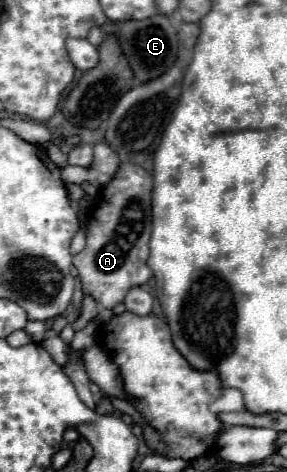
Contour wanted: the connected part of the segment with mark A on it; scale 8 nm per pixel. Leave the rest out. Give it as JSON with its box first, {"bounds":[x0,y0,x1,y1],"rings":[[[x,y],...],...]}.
{"bounds":[73,163,153,309],"rings":[[[121,163],[113,181],[101,191],[97,207],[87,223],[87,247],[73,257],[73,265],[83,285],[83,293],[95,297],[105,309],[123,303],[127,291],[145,285],[151,277],[147,267],[151,239],[151,189],[153,177],[139,165]]]}

